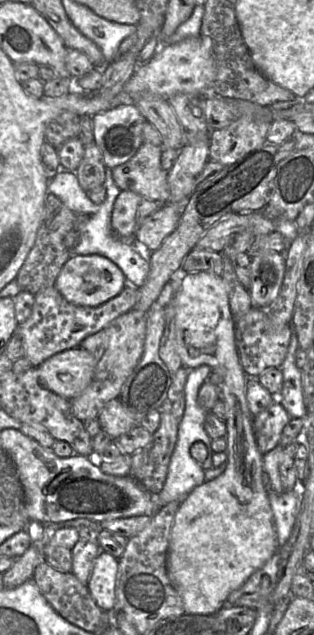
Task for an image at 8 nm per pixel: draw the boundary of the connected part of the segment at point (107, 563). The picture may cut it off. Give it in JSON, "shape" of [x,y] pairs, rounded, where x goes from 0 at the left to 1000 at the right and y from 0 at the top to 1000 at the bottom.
{"shape":[[[322,868],[309,876],[283,910],[280,926],[306,951],[354,965],[369,951],[369,918],[379,883]]]}

